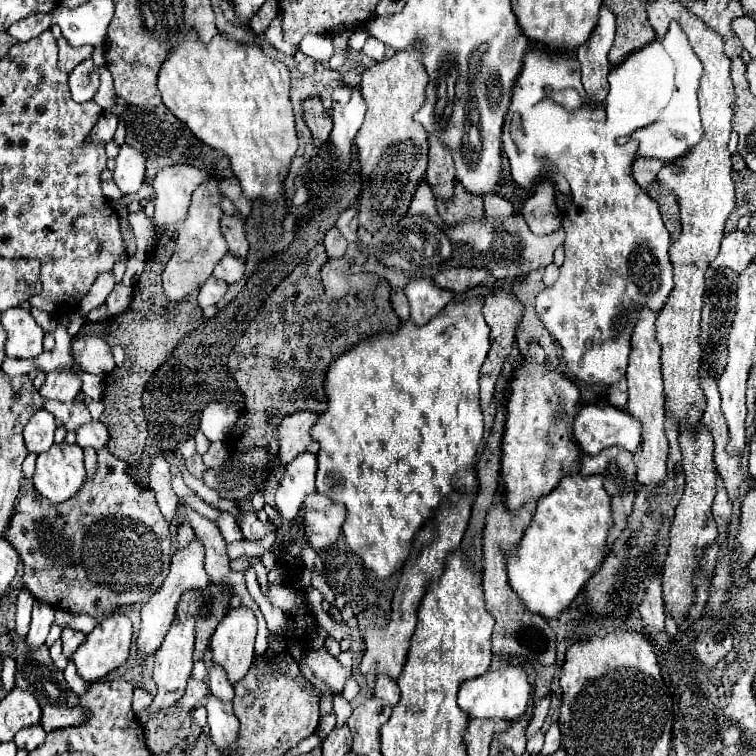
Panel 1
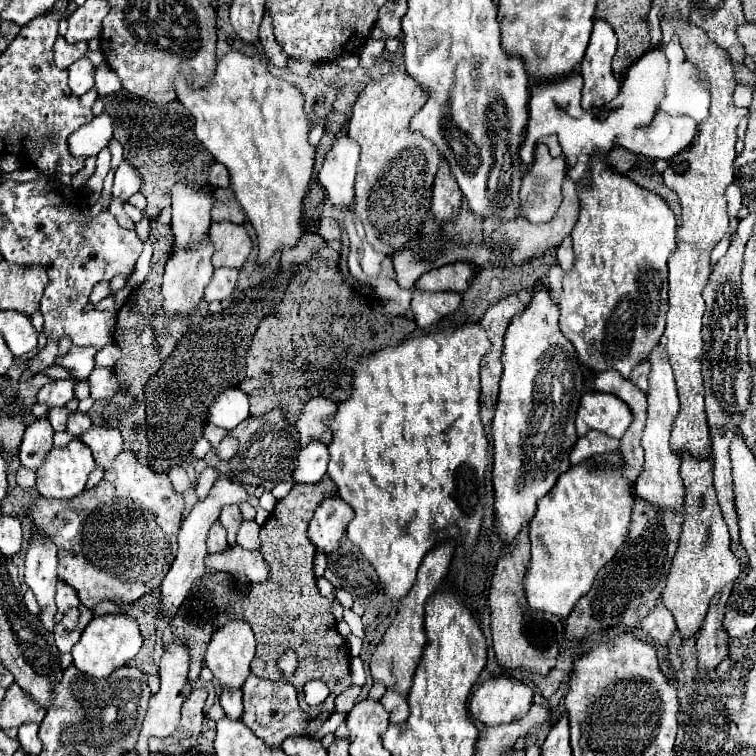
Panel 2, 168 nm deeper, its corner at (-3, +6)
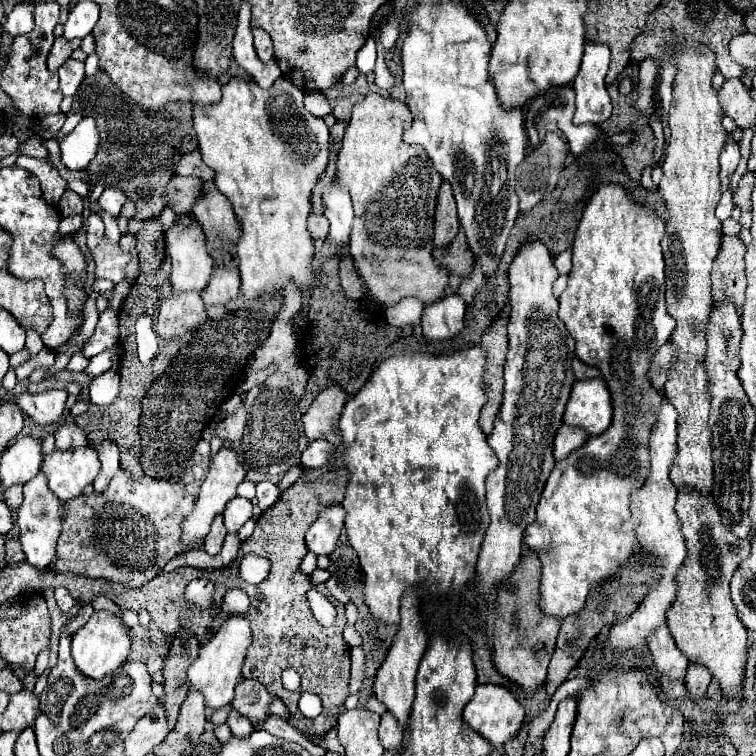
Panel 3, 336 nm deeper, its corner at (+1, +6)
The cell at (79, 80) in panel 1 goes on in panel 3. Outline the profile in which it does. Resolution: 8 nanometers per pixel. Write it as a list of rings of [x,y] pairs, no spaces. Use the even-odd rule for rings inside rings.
[[[66,60],[66,64],[60,66],[58,70],[60,74],[60,90],[64,96],[74,96],[78,86],[82,84],[82,78],[86,76],[84,74],[84,62],[80,60]]]

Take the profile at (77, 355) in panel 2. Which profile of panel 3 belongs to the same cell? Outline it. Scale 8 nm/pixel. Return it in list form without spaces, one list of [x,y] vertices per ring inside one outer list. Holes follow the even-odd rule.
[[[106,310],[100,314],[96,332],[94,332],[92,340],[82,348],[82,352],[84,352],[84,356],[92,358],[92,356],[100,354],[102,350],[112,348],[116,342],[118,342],[118,312]]]

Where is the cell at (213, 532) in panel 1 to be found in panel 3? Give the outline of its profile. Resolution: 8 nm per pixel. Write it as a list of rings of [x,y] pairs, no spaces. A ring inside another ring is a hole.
[[[218,514],[212,522],[212,528],[206,536],[206,542],[204,542],[204,550],[208,554],[218,554],[220,548],[222,548],[222,542],[224,542],[224,536],[226,536],[226,528],[224,528],[224,522],[222,522],[222,514]]]

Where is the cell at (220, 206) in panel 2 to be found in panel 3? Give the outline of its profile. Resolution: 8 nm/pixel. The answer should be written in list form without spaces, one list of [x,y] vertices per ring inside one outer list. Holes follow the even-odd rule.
[[[174,176],[174,180],[166,184],[166,206],[172,208],[176,214],[188,214],[200,194],[200,186],[200,178]]]

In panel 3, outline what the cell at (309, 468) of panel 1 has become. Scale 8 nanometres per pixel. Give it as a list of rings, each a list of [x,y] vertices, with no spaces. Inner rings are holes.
[[[314,440],[308,444],[308,448],[302,454],[302,466],[306,468],[318,468],[318,466],[326,466],[328,458],[332,456],[334,446],[326,440]]]

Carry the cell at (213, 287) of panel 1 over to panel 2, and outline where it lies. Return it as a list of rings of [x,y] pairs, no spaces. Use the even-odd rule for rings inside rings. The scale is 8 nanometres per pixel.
[[[218,268],[214,270],[212,282],[208,284],[206,292],[204,292],[204,300],[206,302],[214,302],[214,300],[226,300],[234,286],[236,286],[236,278],[238,278],[238,270],[234,268]]]

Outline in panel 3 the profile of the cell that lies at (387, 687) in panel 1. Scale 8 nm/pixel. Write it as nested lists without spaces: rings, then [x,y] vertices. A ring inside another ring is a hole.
[[[386,712],[382,716],[382,722],[380,722],[380,742],[384,746],[384,750],[398,750],[402,746],[402,740],[404,740],[404,732],[402,728],[398,726],[396,718]]]

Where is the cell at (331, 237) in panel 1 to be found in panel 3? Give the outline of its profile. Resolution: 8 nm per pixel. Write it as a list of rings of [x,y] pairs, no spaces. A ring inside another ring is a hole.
[[[310,214],[308,218],[308,230],[312,234],[314,240],[324,240],[326,234],[328,234],[328,220],[326,216],[318,216],[318,214]]]

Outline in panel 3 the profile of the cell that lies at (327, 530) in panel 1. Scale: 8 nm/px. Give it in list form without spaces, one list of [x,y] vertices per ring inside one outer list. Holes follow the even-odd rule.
[[[334,504],[322,510],[318,520],[310,526],[306,534],[306,546],[312,554],[316,556],[332,554],[332,550],[336,548],[338,536],[344,528],[344,516],[346,516],[346,510],[340,504]]]

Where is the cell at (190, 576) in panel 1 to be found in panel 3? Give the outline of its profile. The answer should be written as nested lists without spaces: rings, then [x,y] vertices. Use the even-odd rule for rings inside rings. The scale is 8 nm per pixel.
[[[222,446],[222,448],[212,456],[212,460],[210,460],[210,470],[208,470],[208,476],[206,476],[202,488],[200,488],[196,508],[194,508],[194,512],[192,512],[190,516],[186,516],[186,520],[184,520],[184,524],[182,524],[182,530],[184,530],[184,534],[182,534],[182,544],[184,544],[186,548],[192,548],[192,546],[196,544],[196,540],[200,540],[200,538],[204,538],[204,536],[208,534],[214,516],[216,516],[218,512],[222,512],[226,504],[236,496],[236,486],[244,480],[244,474],[246,474],[246,470],[244,470],[244,460],[242,460],[242,456],[240,456],[234,448]]]

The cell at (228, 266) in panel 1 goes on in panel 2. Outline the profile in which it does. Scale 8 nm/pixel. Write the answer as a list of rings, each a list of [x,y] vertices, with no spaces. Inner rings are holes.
[[[212,222],[210,238],[216,248],[212,256],[214,268],[226,266],[240,270],[252,250],[252,240],[246,228],[232,222],[218,222],[218,224]]]

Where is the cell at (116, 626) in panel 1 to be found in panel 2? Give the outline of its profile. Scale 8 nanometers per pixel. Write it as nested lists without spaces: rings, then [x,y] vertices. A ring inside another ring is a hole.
[[[108,614],[100,618],[92,618],[92,622],[84,628],[78,644],[72,648],[74,666],[92,676],[92,678],[104,678],[110,676],[114,670],[126,666],[140,650],[142,636],[138,630],[138,622],[132,616],[126,614]]]

